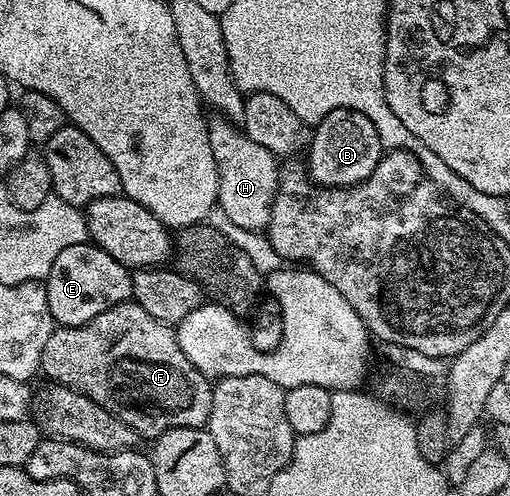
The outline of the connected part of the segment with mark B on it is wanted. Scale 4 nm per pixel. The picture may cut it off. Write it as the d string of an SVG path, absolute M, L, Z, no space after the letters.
M336 109L318 121L312 130L313 142L309 145L309 180L315 185L339 189L366 181L380 163L383 150L379 133L367 115L354 109Z

